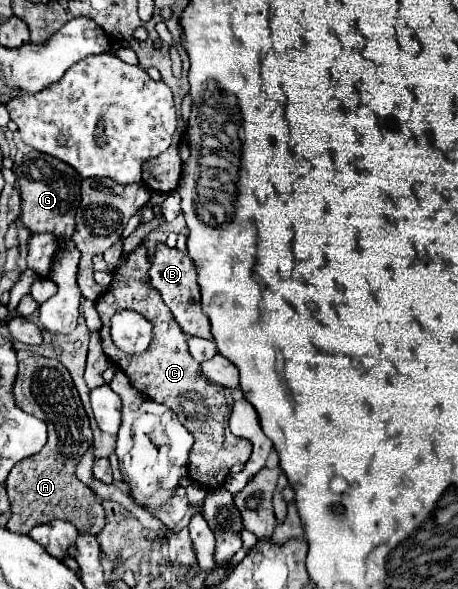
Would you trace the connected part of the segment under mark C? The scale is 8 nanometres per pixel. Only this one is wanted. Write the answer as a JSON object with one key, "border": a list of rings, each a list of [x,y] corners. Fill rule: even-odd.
{"border":[[[142,244],[128,256],[122,256],[112,272],[114,280],[110,288],[96,300],[96,310],[102,320],[100,330],[102,348],[104,354],[128,376],[132,388],[176,412],[180,424],[186,426],[188,432],[194,436],[194,446],[188,456],[188,476],[206,488],[218,488],[224,484],[230,466],[238,462],[240,464],[248,462],[252,454],[252,444],[248,440],[228,440],[226,430],[228,430],[228,416],[232,412],[232,394],[228,388],[210,382],[202,374],[200,364],[190,356],[186,334],[174,320],[168,306],[162,302],[160,292],[150,286],[146,258],[148,250]],[[120,310],[134,310],[152,324],[152,342],[146,352],[126,354],[114,346],[108,326],[110,318]]]}

